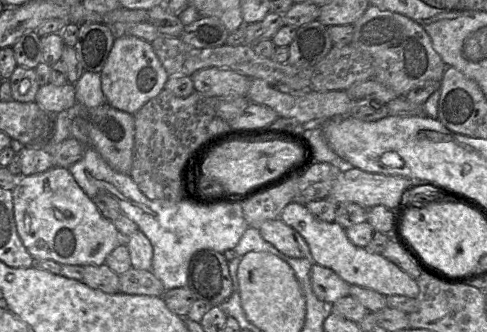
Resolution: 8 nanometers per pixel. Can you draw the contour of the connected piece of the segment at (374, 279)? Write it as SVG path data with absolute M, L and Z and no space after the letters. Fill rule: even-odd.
M291 202L280 214L279 219L295 229L307 242L313 263L330 268L349 285L372 289L385 297L406 296L417 298L417 281L381 254L369 252L366 248L354 245L346 235L346 229L336 222L325 222L316 218L306 206Z

